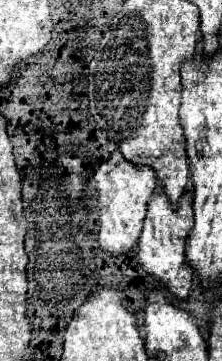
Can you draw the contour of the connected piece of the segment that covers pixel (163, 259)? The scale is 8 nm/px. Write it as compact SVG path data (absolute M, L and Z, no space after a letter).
M161 191L153 193L153 199L149 201L147 217L145 217L143 233L141 233L141 239L137 243L137 259L139 259L145 275L151 275L153 279L161 281L179 299L187 299L191 285L193 285L191 283L193 273L185 265L185 243L187 243L191 227L193 227L191 193L185 193L181 197L177 211L173 211L165 193L161 193Z

